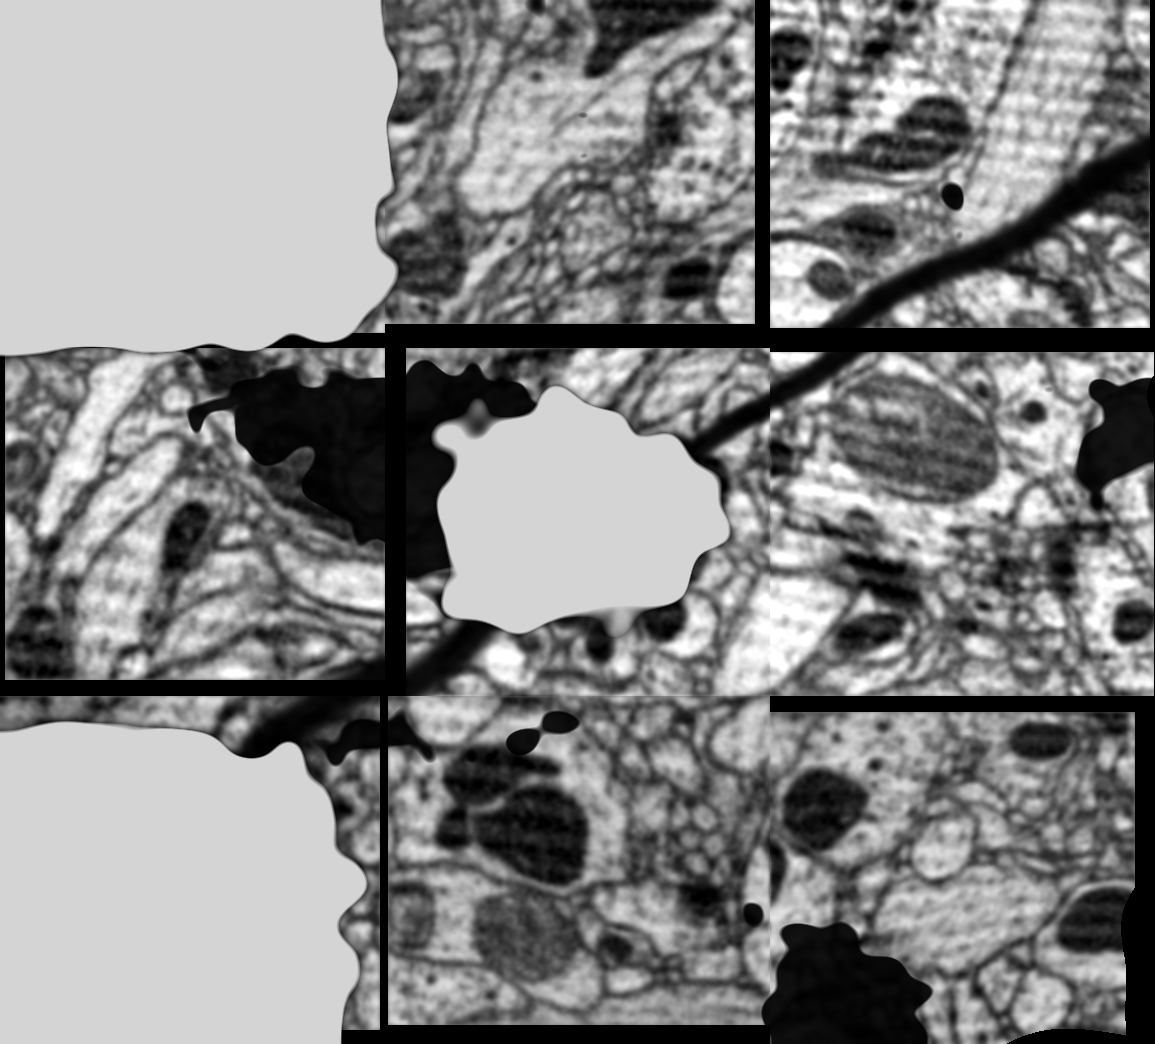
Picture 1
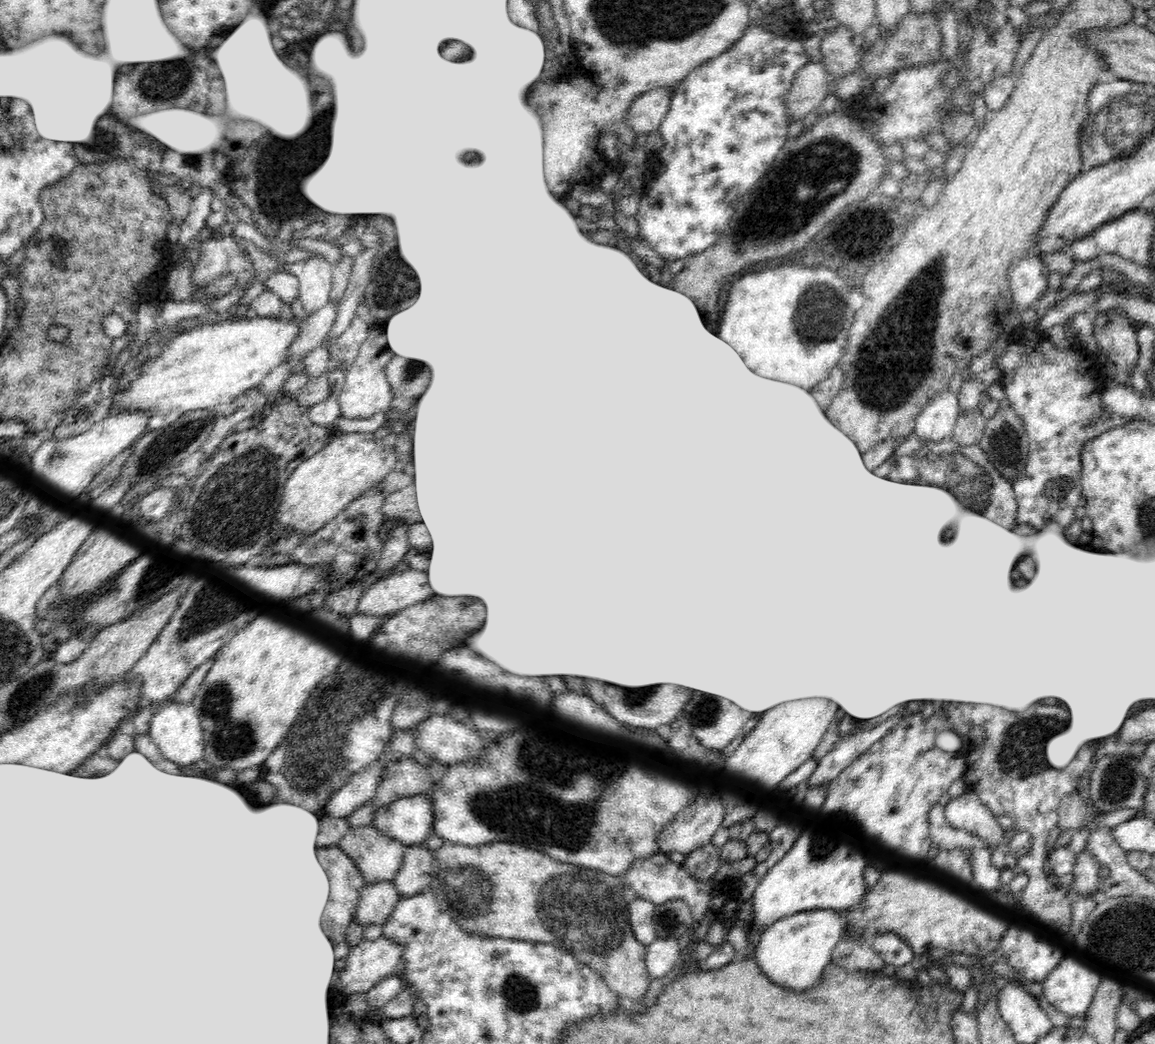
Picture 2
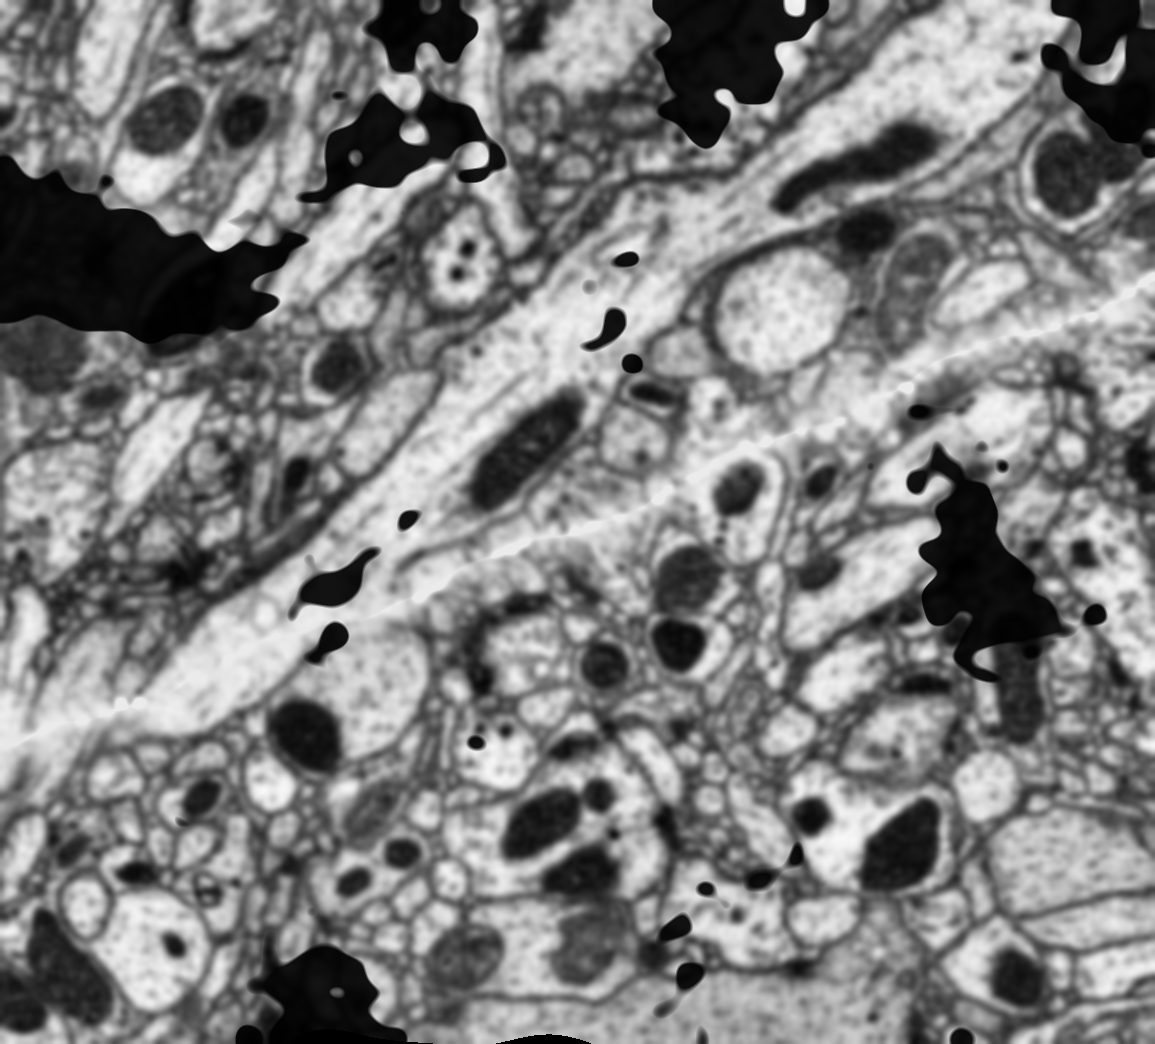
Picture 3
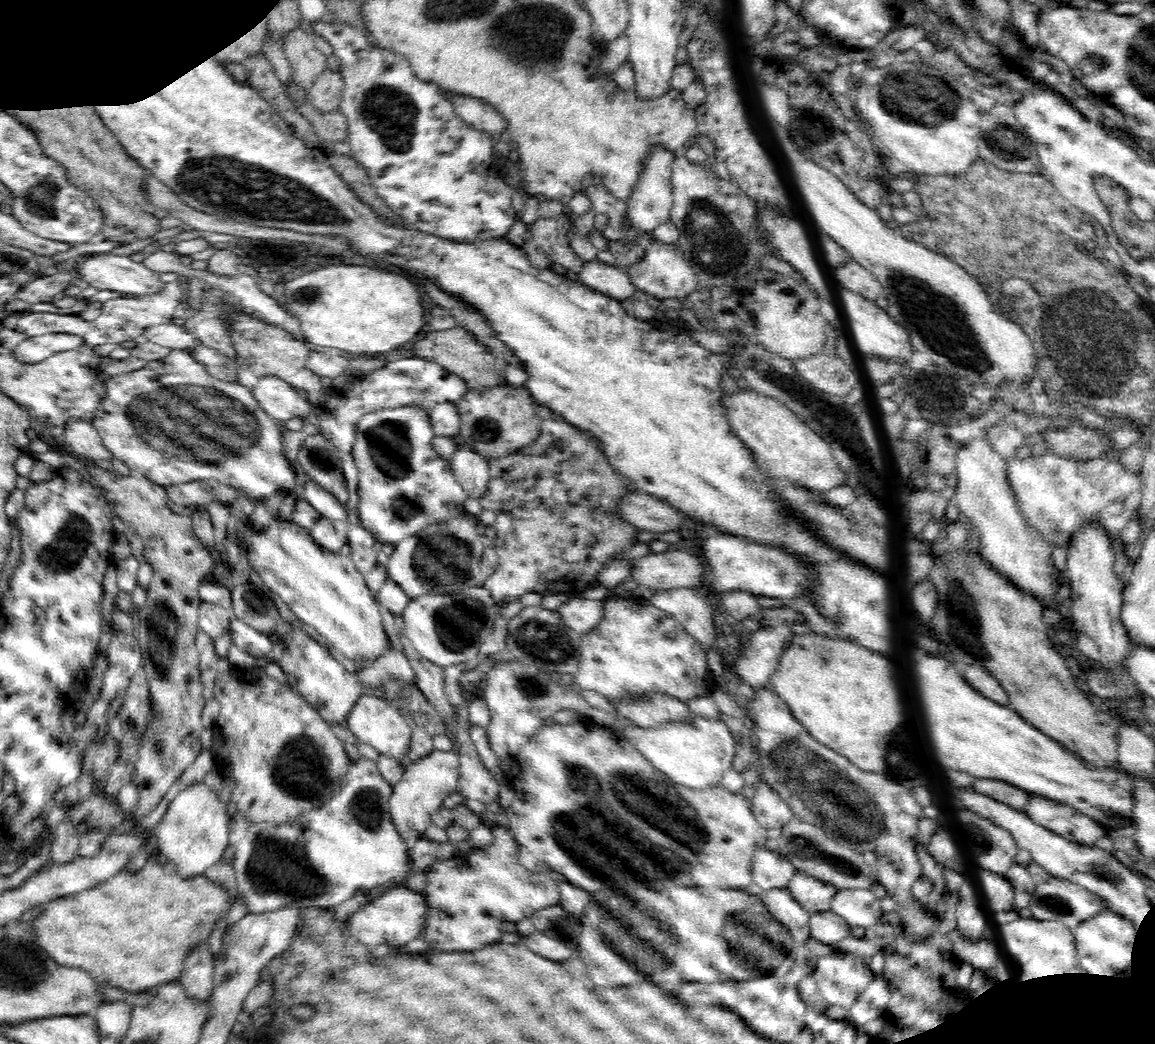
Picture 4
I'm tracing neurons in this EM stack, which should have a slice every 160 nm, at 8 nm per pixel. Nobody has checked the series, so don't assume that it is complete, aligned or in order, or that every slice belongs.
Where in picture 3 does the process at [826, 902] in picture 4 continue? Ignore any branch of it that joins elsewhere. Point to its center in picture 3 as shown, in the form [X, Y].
[413, 895]

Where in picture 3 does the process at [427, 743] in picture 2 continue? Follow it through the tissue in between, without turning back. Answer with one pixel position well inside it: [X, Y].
[426, 810]

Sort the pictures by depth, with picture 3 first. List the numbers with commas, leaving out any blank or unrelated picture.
3, 4, 1, 2

